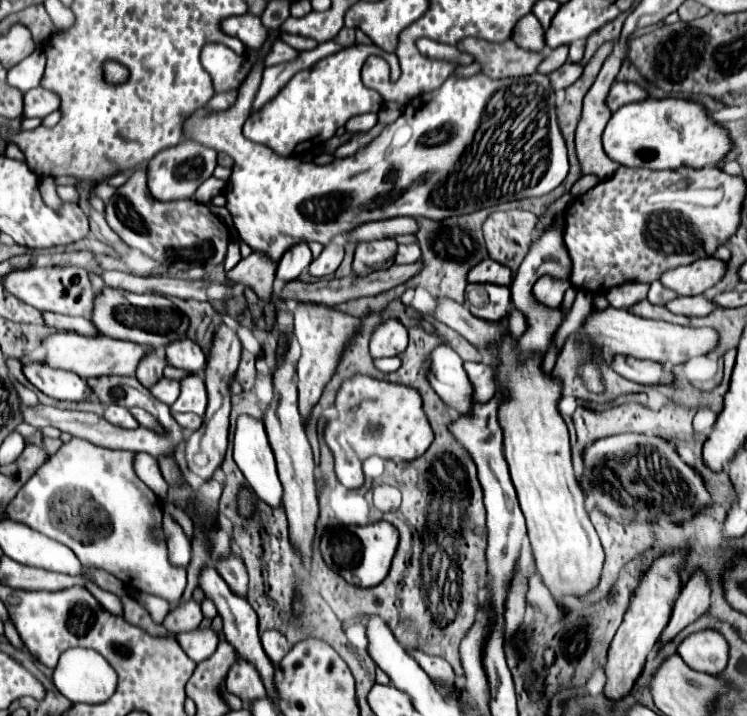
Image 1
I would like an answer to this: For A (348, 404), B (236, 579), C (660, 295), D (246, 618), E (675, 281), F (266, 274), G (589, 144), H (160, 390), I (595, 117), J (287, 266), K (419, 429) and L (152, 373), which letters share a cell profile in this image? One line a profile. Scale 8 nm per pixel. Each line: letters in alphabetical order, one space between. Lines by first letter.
A K
B
C
D
E
F
G I
H
J
L

